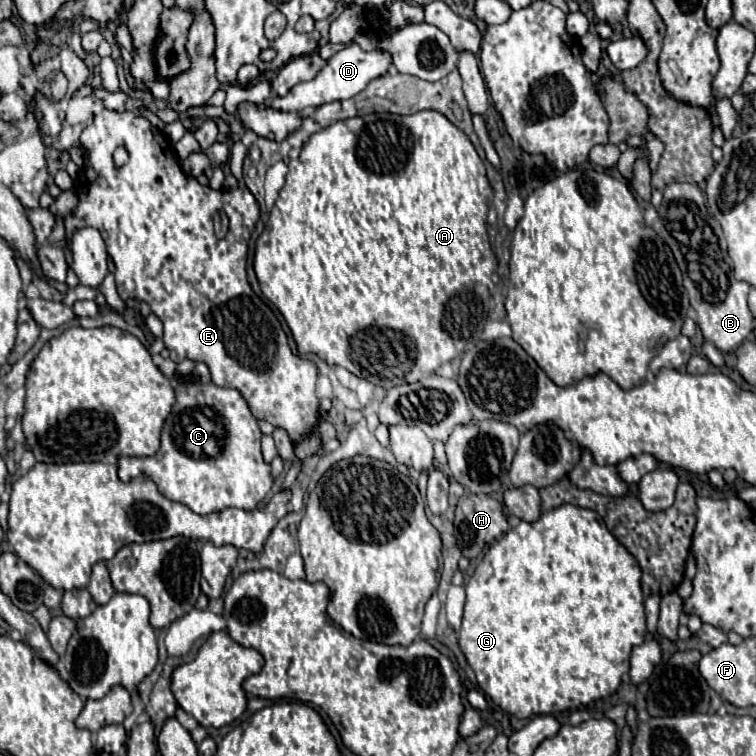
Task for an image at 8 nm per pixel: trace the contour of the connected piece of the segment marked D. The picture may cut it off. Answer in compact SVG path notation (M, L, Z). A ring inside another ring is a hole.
M353 41L351 45L345 45L341 51L337 51L327 63L325 67L319 71L317 77L313 77L311 81L299 83L297 87L293 87L293 91L289 91L289 95L281 97L281 99L273 99L271 107L281 109L281 111L303 111L307 107L317 107L321 103L331 103L331 101L339 101L339 99L351 99L355 97L359 91L365 89L365 85L383 75L385 69L389 67L391 59L387 51L371 51L365 53L361 51L361 47Z

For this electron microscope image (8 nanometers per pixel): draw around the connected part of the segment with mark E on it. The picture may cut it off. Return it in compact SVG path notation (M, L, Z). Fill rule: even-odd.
M103 109L99 115L95 115L95 121L83 129L81 145L85 147L87 155L85 173L93 173L93 179L85 185L81 201L73 213L63 217L67 245L71 245L73 233L77 229L99 229L115 264L119 297L141 299L151 307L165 327L163 341L175 363L181 363L183 359L203 361L211 369L213 383L241 391L253 415L257 419L269 421L275 427L283 427L293 443L311 433L311 429L315 431L319 421L319 399L315 395L317 367L313 361L299 359L291 353L281 323L257 295L253 303L253 289L249 287L246 267L249 237L259 221L259 203L251 191L245 185L233 191L213 191L211 187L199 185L197 179L189 179L181 171L169 140L137 113L115 113ZM119 145L127 149L129 163L117 169L111 155ZM219 209L225 212L230 222L229 232L223 239L217 239L213 231L213 213Z

